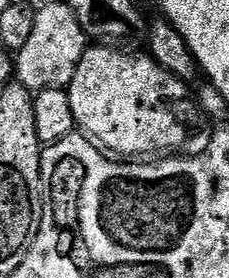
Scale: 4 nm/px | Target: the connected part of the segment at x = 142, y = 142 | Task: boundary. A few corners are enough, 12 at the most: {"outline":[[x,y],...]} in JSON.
{"outline":[[90,46],[77,131],[118,158],[177,153],[204,120],[151,55]]}

